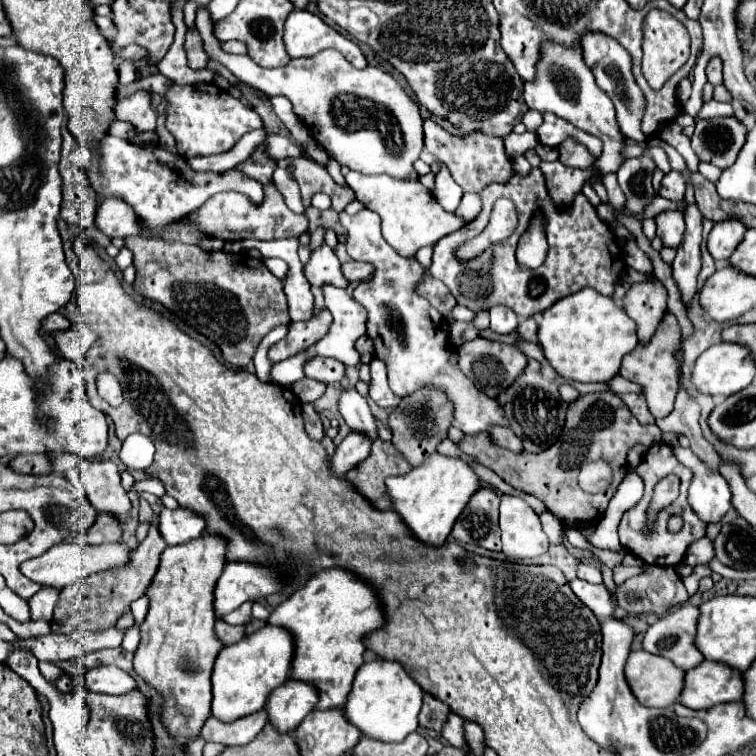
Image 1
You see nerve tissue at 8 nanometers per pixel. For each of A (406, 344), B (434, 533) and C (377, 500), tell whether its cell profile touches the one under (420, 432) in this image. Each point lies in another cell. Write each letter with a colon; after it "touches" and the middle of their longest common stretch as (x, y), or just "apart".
A: touches (440, 388)
B: touches (424, 461)
C: touches (400, 454)

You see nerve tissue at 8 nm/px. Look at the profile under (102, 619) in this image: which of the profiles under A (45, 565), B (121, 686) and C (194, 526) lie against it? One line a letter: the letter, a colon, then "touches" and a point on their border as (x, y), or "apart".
A: touches (110, 568)
B: apart
C: touches (159, 534)

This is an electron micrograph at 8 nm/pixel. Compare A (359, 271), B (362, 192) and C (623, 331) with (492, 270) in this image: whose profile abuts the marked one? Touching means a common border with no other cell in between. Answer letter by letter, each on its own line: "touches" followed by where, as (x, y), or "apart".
A: apart
B: touches (450, 233)
C: touches (576, 293)

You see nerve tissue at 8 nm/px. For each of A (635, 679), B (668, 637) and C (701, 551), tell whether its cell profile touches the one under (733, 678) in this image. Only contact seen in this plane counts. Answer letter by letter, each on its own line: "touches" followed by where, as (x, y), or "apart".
A: touches (680, 687)
B: touches (694, 666)
C: apart

